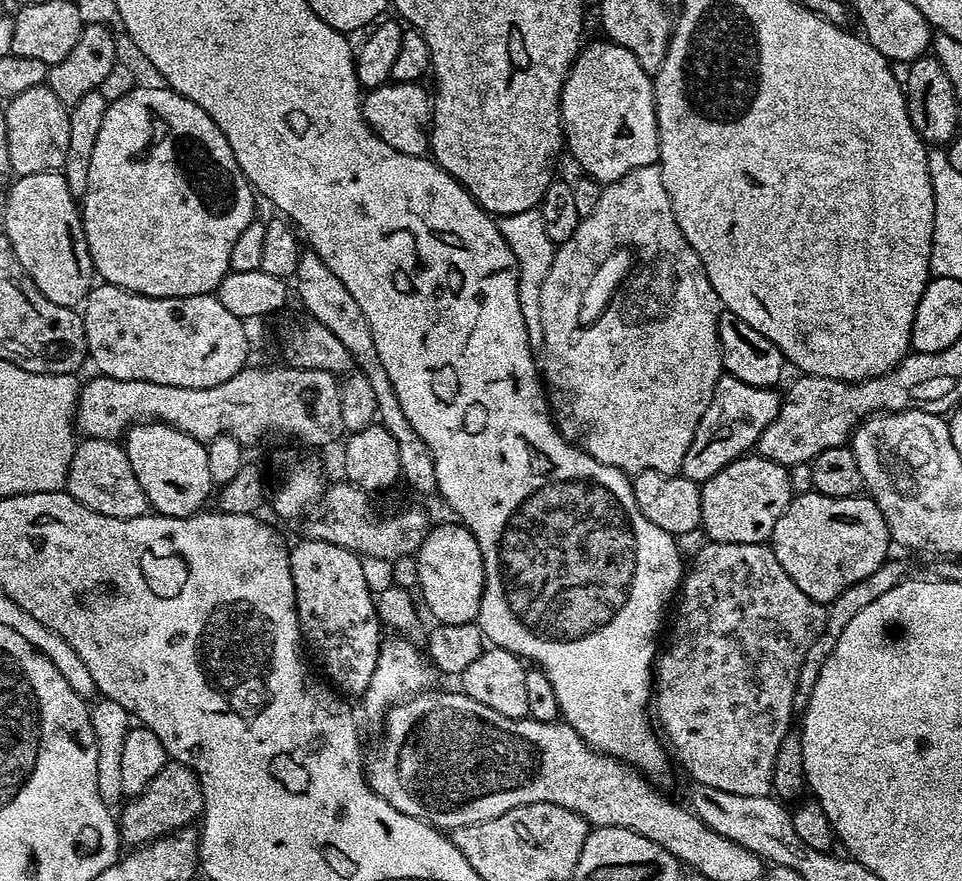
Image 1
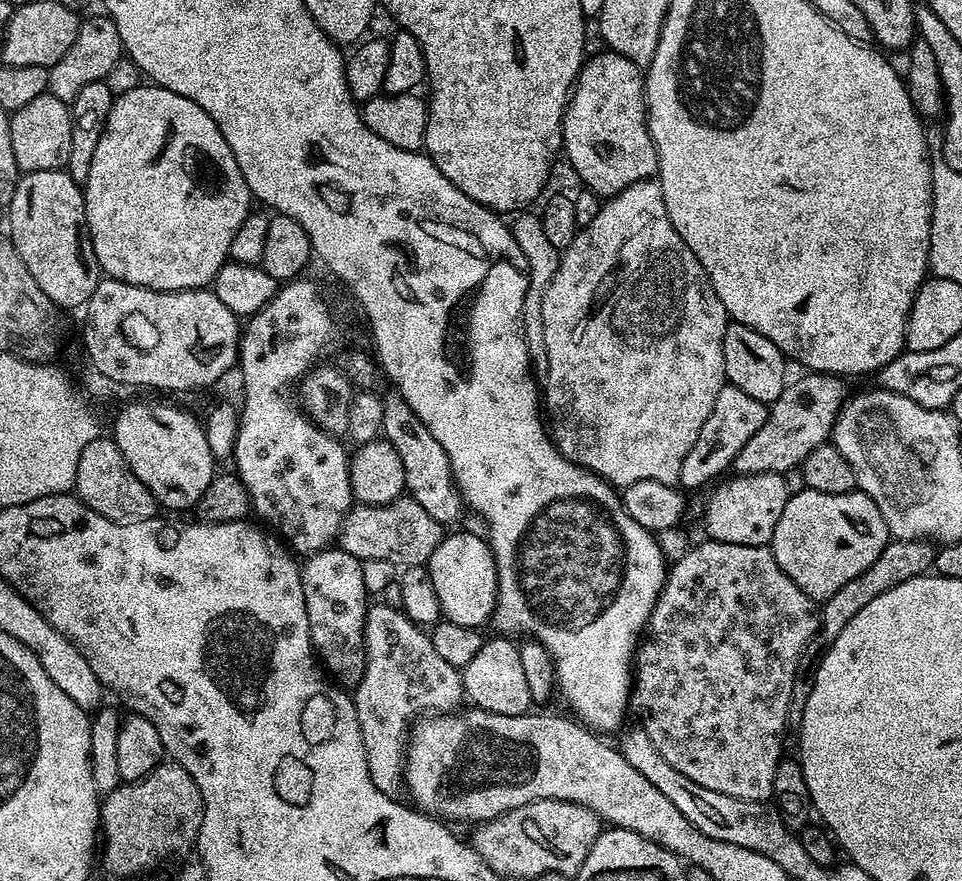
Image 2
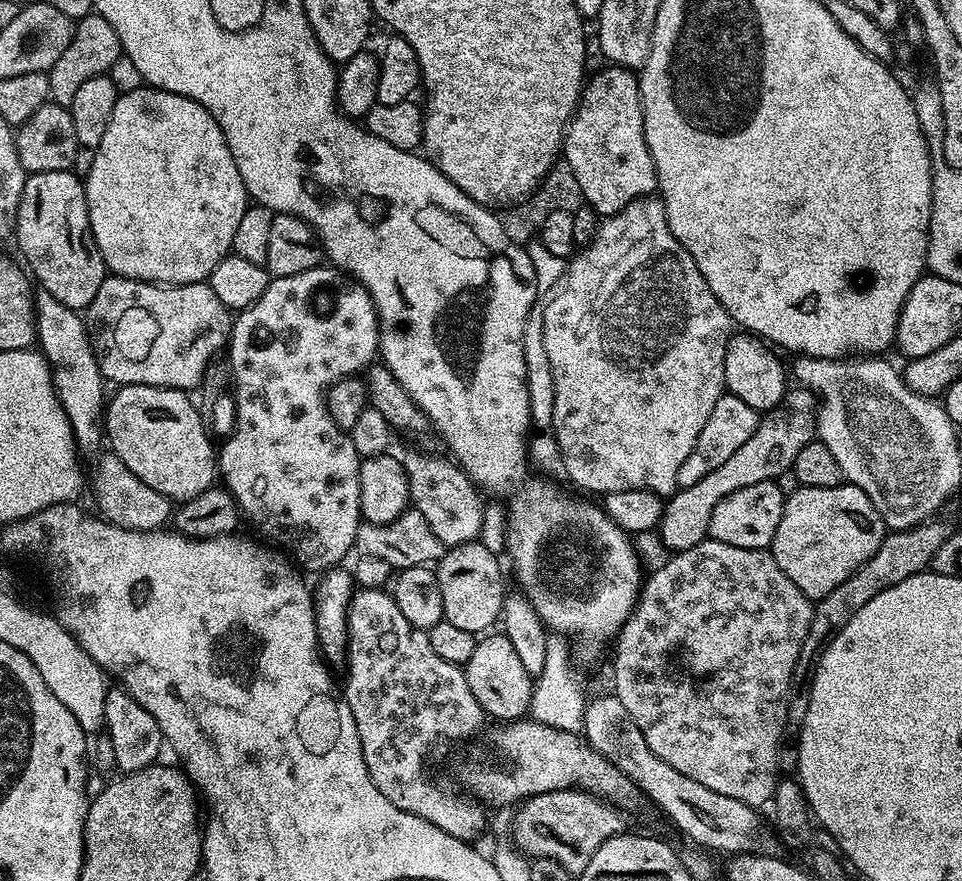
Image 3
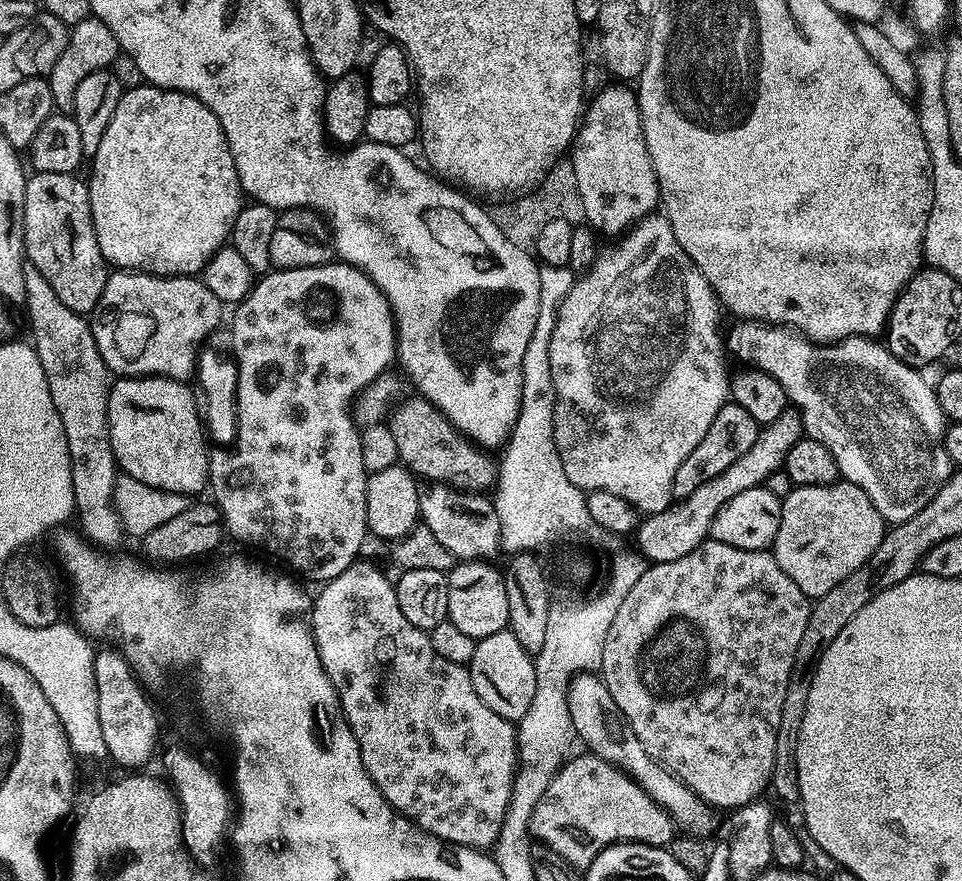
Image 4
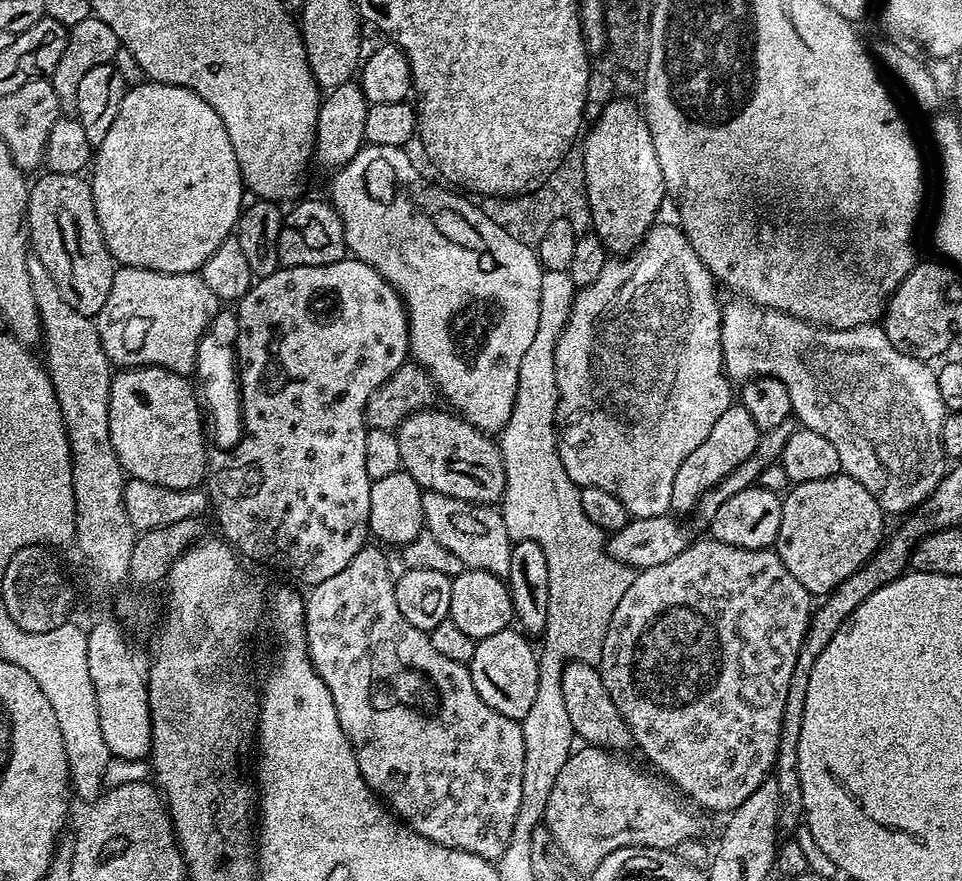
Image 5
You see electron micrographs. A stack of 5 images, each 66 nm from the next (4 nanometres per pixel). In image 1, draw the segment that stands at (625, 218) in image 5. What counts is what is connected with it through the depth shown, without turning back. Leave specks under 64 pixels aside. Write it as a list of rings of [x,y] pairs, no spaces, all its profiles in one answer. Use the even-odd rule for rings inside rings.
[[[599,39],[581,47],[564,79],[560,123],[566,147],[579,164],[579,171],[607,186],[630,174],[630,170],[638,170],[638,166],[656,164],[660,139],[653,77],[642,70],[630,50]]]

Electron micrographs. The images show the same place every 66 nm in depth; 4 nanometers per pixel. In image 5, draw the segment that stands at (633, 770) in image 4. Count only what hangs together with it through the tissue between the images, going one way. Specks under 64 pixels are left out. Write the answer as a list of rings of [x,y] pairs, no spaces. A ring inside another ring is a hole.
[[[569,662],[564,665],[562,674],[562,699],[566,701],[566,714],[570,714],[570,726],[577,737],[580,736],[585,745],[602,748],[617,754],[623,748],[632,748],[634,741],[628,724],[622,718],[618,706],[614,706],[614,698],[606,690],[599,671],[593,665]]]

